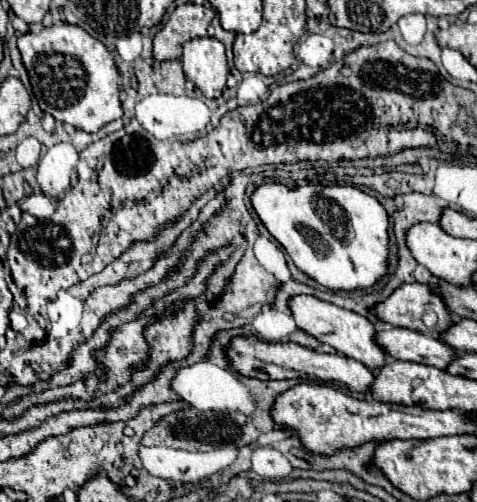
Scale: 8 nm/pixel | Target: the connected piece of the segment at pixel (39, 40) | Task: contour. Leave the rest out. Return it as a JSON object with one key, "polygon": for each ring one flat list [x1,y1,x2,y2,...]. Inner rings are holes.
{"polygon":[[64,23,64,25,54,25,50,29,44,29,38,35,26,33,22,37,18,37,18,49,24,59,26,71,30,75,32,91,38,99,40,109,44,113,50,113,56,121,70,123,76,129,82,129,86,133,96,133,106,123,122,117,122,107,120,107,120,99,118,99,120,91,116,91,120,73,116,69,114,57,98,39,90,37,84,29]]}

